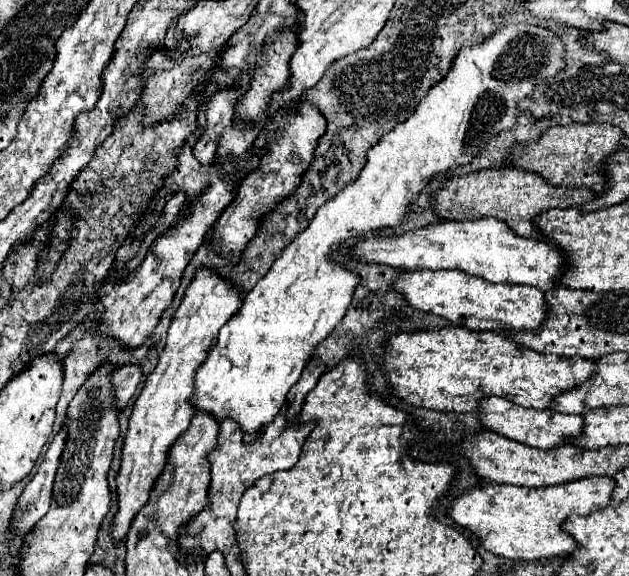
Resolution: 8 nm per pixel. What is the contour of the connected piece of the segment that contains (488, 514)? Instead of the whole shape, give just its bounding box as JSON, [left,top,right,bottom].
[447,476,613,560]

